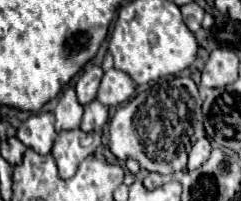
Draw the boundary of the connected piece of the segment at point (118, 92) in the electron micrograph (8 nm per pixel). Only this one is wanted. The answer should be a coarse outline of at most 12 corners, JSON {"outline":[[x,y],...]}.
{"outline":[[109,69],[97,99],[105,107],[129,101],[135,83],[127,73]]}

